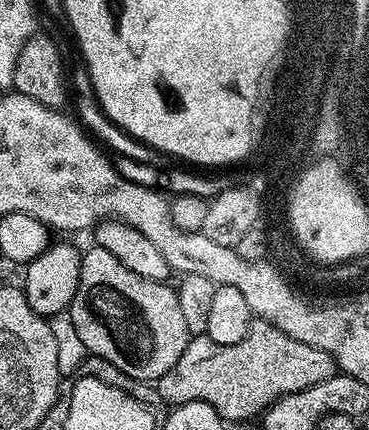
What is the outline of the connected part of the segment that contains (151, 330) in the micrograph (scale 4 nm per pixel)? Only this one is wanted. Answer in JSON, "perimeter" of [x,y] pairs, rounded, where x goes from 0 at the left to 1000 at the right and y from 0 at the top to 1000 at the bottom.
{"perimeter":[[[263,570],[247,577],[247,584],[222,584],[217,663],[184,716],[190,744],[206,756],[206,774],[217,774],[217,793],[228,793],[236,819],[252,833],[257,826],[301,844],[352,881],[425,886],[436,872],[455,867],[455,858],[466,858],[466,849],[477,849],[477,840],[488,840],[488,821],[499,821],[520,786],[509,756],[499,756],[480,674],[458,656],[412,653],[401,644],[379,644],[379,635],[358,635],[358,626],[347,626],[347,616],[325,616],[293,579]]]}

